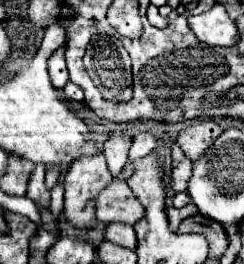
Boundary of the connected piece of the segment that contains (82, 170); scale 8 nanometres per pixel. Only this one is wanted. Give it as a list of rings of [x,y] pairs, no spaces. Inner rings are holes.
[[[103,153],[79,157],[65,175],[65,217],[73,227],[95,227],[95,193],[111,181]]]

